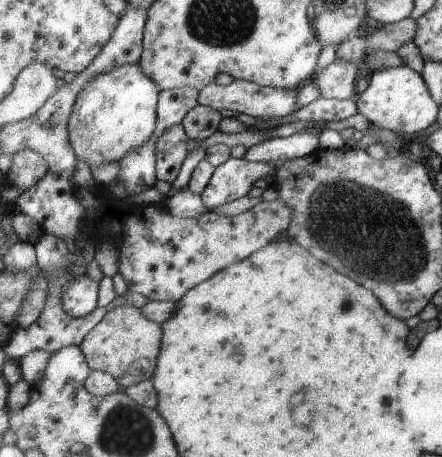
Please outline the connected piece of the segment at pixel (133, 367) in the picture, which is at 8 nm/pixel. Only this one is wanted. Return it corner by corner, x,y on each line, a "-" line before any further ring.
118,305
106,314
79,346
89,358
93,371
110,373
127,389
141,381
153,379
154,373
157,372
163,337
163,324
150,321
142,308
136,305

